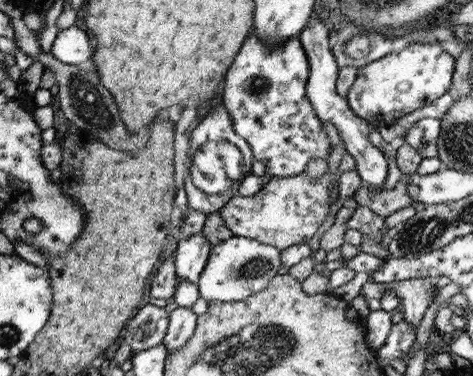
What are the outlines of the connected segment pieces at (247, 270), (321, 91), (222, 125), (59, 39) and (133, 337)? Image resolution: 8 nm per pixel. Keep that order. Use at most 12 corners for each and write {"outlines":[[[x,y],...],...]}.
{"outlines":[[[236,235],[197,282],[208,302],[242,301],[284,271],[281,250]],[[325,24],[298,36],[310,64],[307,98],[336,126],[363,184],[384,189],[386,155],[374,128],[337,92],[340,68]],[[207,110],[189,134],[189,155],[206,140],[224,139],[236,147],[244,138],[234,133],[228,110]],[[59,30],[50,54],[64,63],[90,64],[88,31]],[[147,302],[128,322],[132,351],[158,346],[169,327],[164,307]]]}

